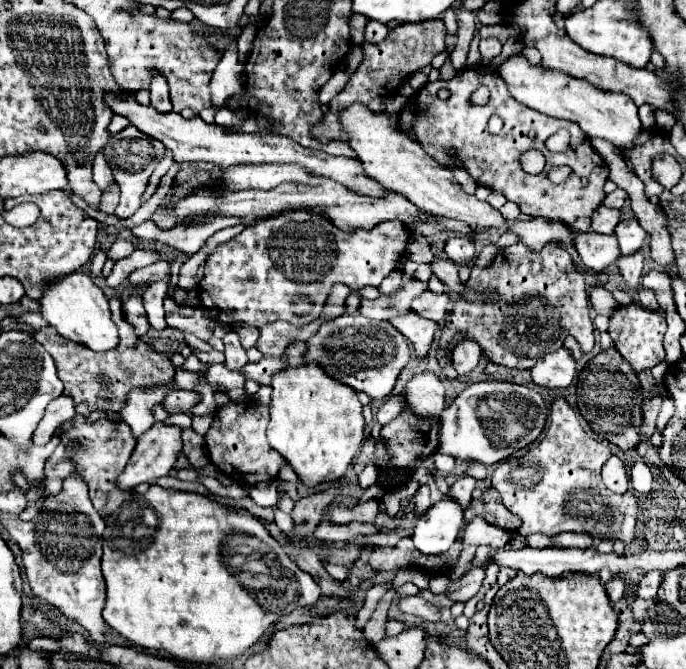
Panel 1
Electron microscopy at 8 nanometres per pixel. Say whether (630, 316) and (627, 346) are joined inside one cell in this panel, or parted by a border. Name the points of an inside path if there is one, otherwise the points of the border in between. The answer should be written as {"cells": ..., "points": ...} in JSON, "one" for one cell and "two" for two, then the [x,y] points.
{"cells":"one","points":[[623,342]]}

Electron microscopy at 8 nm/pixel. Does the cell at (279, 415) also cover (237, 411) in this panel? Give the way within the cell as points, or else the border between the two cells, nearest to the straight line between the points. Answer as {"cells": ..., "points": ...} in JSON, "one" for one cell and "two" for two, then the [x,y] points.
{"cells":"two","points":[[269,405],[270,422],[266,430],[267,441],[275,451],[279,452],[279,455],[286,459],[288,464]]}

